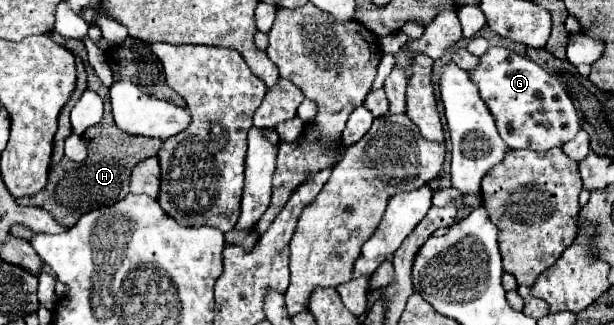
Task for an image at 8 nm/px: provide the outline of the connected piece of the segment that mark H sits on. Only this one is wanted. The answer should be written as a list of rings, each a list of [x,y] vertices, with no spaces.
[[[52,32],[50,38],[58,44],[62,44],[64,48],[68,48],[74,56],[84,60],[86,72],[88,72],[88,90],[96,92],[98,96],[102,96],[104,100],[104,118],[88,128],[94,132],[86,132],[82,136],[82,142],[88,148],[88,158],[82,162],[74,162],[70,158],[62,158],[60,164],[56,164],[50,170],[50,180],[46,184],[46,188],[40,194],[34,196],[26,196],[26,198],[18,198],[16,202],[22,206],[40,206],[44,210],[48,210],[60,224],[64,226],[74,226],[80,216],[84,216],[86,212],[92,212],[100,206],[112,206],[114,202],[122,200],[128,194],[128,178],[130,178],[130,170],[144,158],[156,156],[162,140],[160,138],[144,138],[144,136],[130,136],[126,132],[120,132],[116,124],[112,124],[112,112],[110,112],[110,98],[108,98],[108,88],[98,80],[98,76],[94,74],[94,70],[88,66],[86,62],[86,48],[82,40],[70,40],[70,38],[62,38],[60,34]]]

